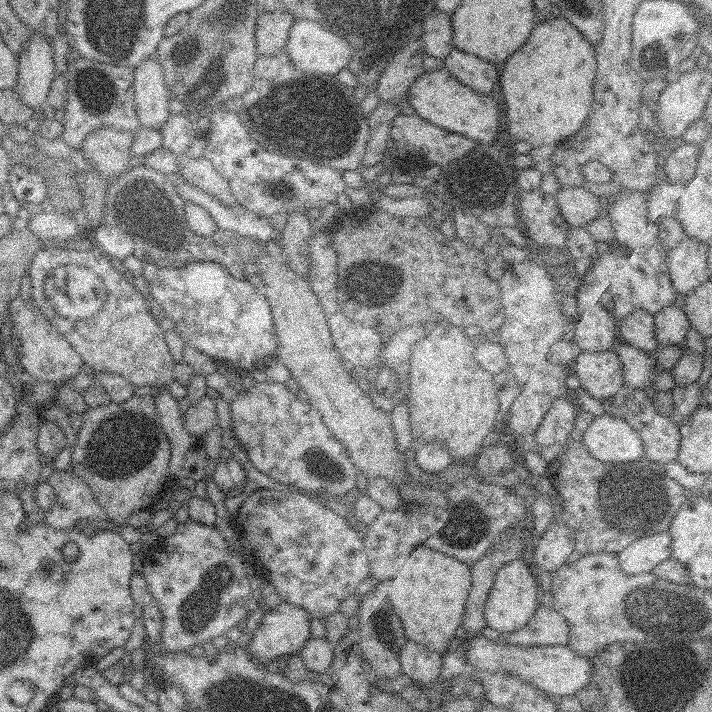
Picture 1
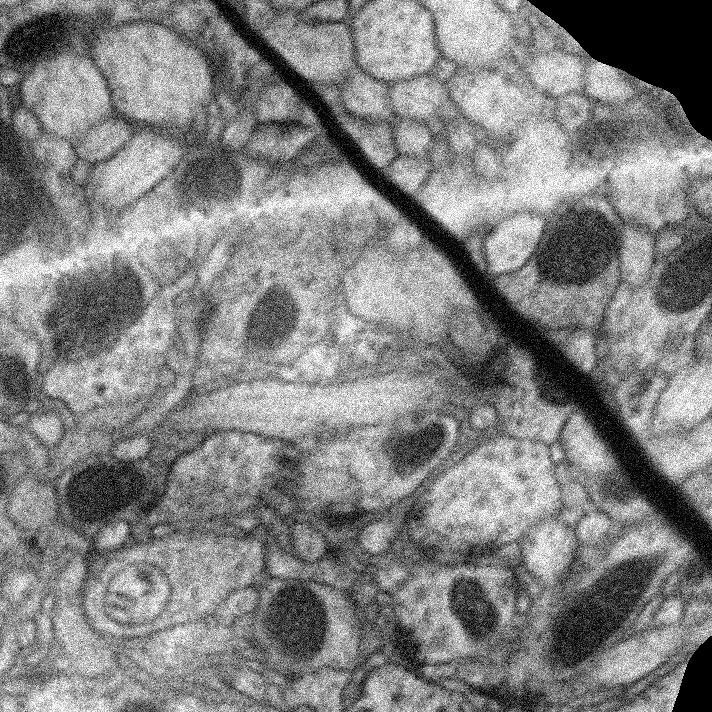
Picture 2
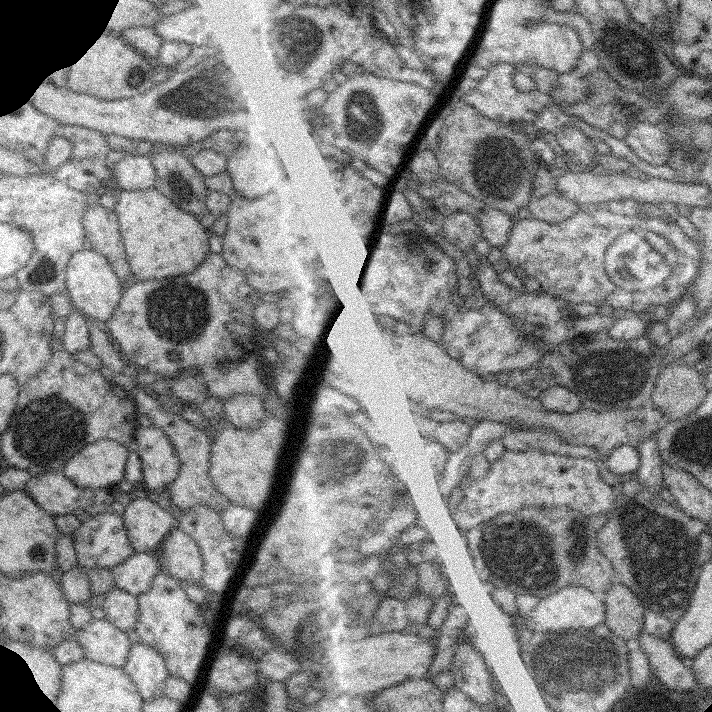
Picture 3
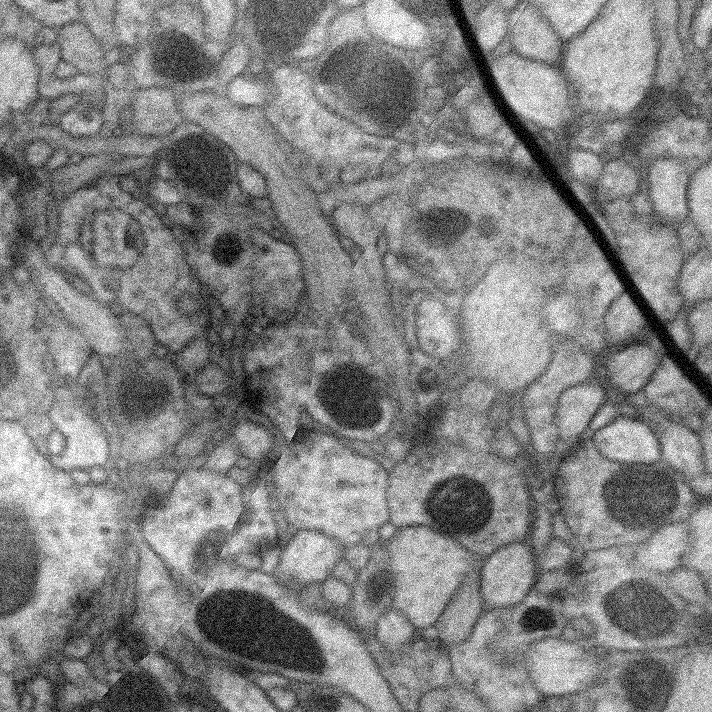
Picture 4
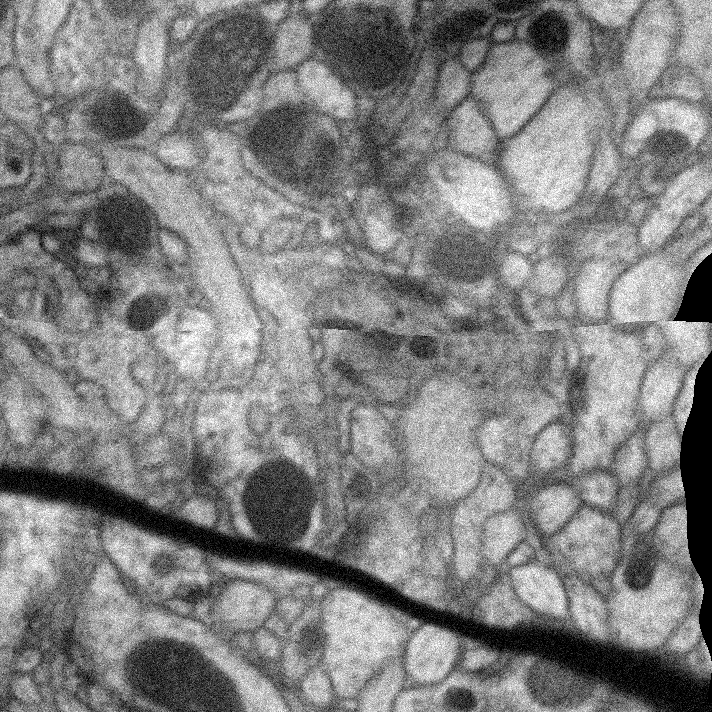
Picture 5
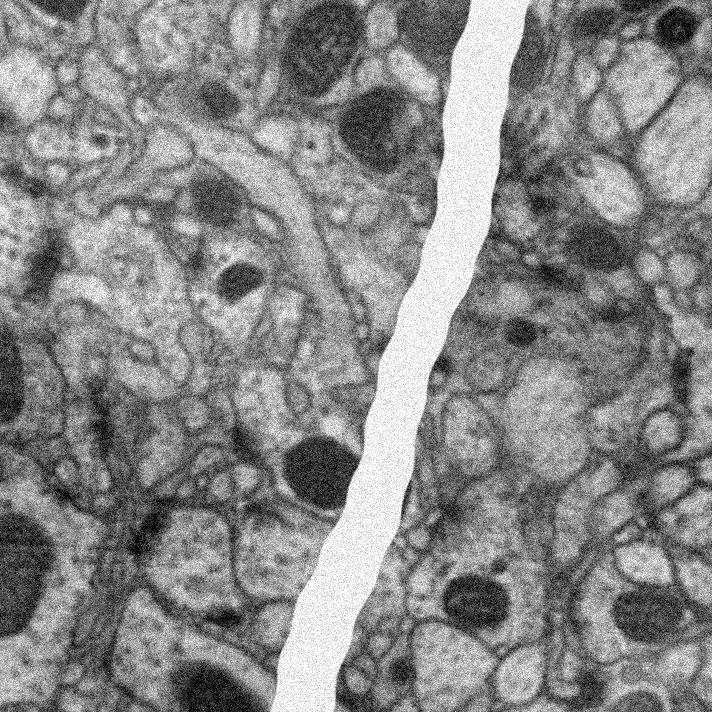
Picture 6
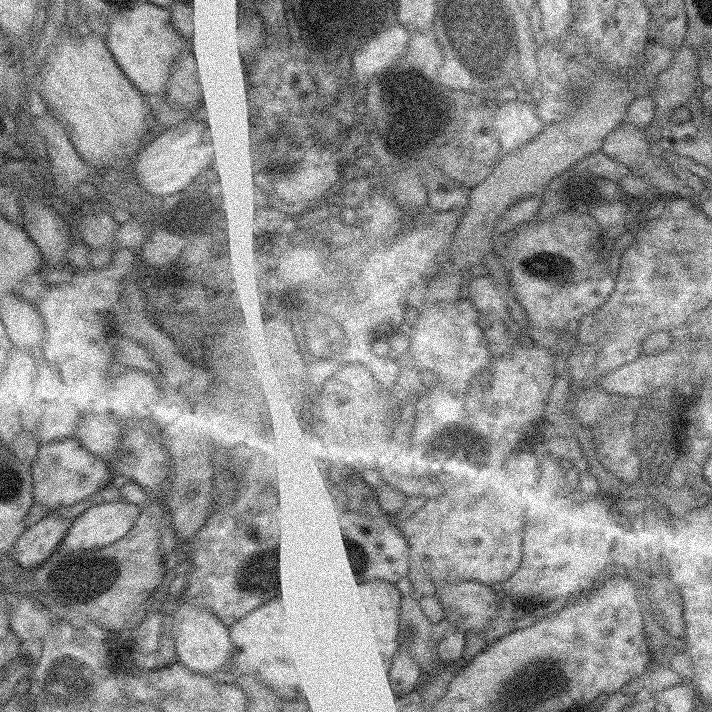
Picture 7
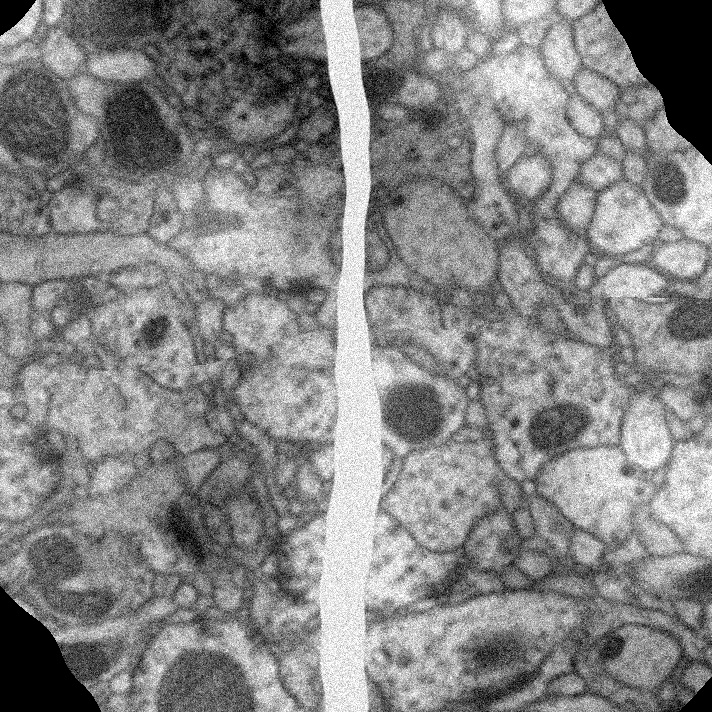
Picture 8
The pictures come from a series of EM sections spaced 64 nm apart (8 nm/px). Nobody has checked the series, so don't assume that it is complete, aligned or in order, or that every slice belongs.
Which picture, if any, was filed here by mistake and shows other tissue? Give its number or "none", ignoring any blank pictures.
none

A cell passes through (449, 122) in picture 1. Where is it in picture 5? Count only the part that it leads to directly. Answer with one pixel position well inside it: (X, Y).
(474, 190)

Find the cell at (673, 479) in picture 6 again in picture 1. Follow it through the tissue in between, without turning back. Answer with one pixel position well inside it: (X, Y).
(601, 373)

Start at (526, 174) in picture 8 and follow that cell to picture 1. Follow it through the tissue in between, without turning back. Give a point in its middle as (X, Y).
(597, 329)

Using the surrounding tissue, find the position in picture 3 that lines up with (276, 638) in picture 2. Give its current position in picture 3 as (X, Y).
(526, 162)

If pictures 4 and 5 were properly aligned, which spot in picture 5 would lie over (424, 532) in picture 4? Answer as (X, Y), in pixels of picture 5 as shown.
(355, 597)

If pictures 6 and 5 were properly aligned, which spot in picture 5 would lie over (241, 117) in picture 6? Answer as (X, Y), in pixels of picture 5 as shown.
(148, 134)

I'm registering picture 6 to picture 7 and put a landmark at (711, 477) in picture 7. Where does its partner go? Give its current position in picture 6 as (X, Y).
(71, 479)

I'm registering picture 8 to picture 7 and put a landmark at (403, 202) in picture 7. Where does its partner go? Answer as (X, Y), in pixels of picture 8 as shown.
(201, 202)

